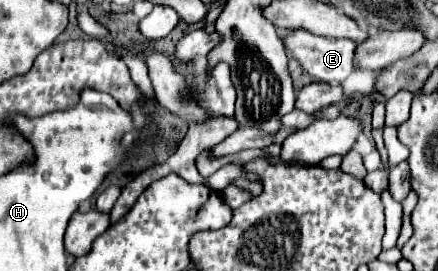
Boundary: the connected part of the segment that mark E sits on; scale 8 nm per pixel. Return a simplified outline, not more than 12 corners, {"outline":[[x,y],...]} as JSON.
{"outline":[[305,29],[285,51],[317,81],[339,85],[355,69],[357,43]]}

